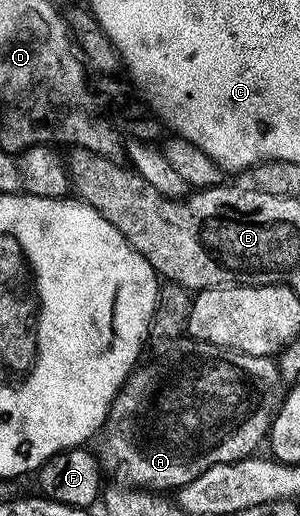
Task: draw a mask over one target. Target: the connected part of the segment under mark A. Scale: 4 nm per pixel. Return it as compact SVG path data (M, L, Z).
M179 338L158 356L158 369L143 363L135 367L110 403L110 413L100 429L102 445L96 448L100 468L115 485L143 490L177 490L204 470L224 462L244 460L263 447L270 424L284 395L282 376L269 356L218 348L203 340Z

